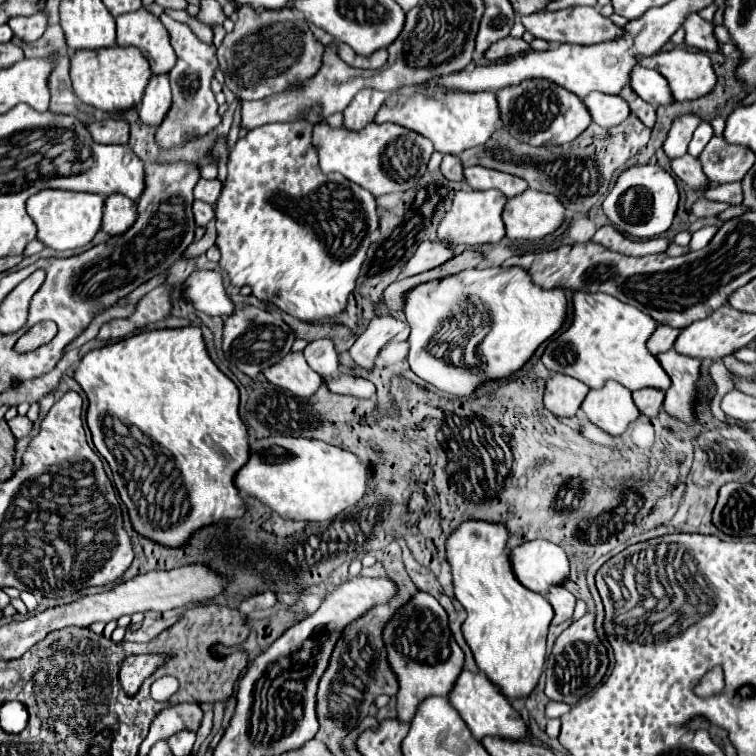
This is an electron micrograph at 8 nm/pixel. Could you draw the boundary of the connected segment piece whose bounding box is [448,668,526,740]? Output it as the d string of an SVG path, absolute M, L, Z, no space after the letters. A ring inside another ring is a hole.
M464 668L448 694L448 702L466 722L466 726L470 728L470 732L476 740L480 740L484 736L500 736L500 738L510 738L510 740L526 738L526 724L516 714L516 710L512 708L508 698L498 694L498 688L494 688L492 682L482 672L470 672Z

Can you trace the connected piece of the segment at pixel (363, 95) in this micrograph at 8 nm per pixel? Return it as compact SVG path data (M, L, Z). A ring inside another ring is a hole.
M364 88L360 90L354 100L344 110L344 126L352 130L360 130L370 124L386 100L386 92Z

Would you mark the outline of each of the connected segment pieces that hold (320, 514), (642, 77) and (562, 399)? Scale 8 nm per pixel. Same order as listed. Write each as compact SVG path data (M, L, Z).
M268 436L252 444L250 460L236 474L236 486L262 500L276 514L288 520L332 520L346 508L358 504L368 492L372 468L356 454L322 440Z
M634 66L630 70L630 88L652 106L664 106L672 102L670 90L666 90L666 80L662 80L662 76L658 76L654 70Z
M552 372L544 388L544 406L556 416L576 416L588 390L580 380Z

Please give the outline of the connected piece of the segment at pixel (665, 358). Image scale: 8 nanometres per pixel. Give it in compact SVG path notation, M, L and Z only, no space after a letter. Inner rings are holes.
M674 350L662 352L656 358L672 380L672 386L666 390L664 410L682 422L694 422L692 400L696 394L696 380L700 376L700 360L682 356Z

